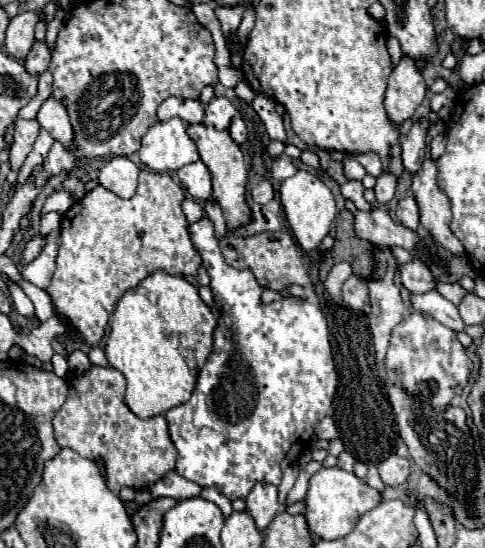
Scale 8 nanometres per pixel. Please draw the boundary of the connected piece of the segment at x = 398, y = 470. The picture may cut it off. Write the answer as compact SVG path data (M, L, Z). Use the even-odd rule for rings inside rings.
M395 453L389 455L389 459L385 459L379 465L379 475L387 487L397 487L405 483L409 479L409 473L411 473L411 461Z

